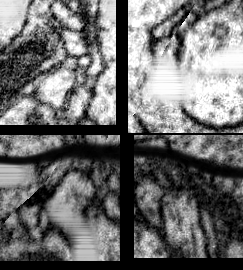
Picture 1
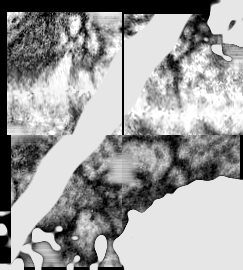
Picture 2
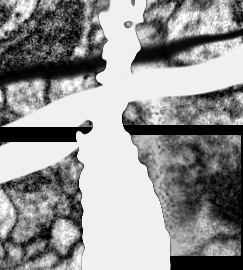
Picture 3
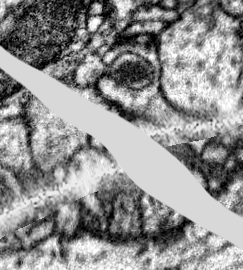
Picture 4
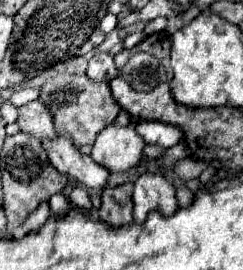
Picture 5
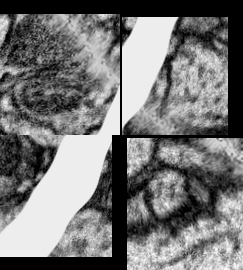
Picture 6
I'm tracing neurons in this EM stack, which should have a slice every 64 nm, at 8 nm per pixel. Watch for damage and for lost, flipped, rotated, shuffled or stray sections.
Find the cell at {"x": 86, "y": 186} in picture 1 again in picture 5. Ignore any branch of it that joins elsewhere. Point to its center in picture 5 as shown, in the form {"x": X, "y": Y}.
{"x": 59, "y": 204}

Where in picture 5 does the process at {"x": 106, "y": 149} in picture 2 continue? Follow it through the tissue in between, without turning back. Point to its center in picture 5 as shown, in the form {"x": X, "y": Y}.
{"x": 34, "y": 119}

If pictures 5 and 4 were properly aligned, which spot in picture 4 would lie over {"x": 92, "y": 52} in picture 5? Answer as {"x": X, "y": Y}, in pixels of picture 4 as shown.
{"x": 80, "y": 52}

